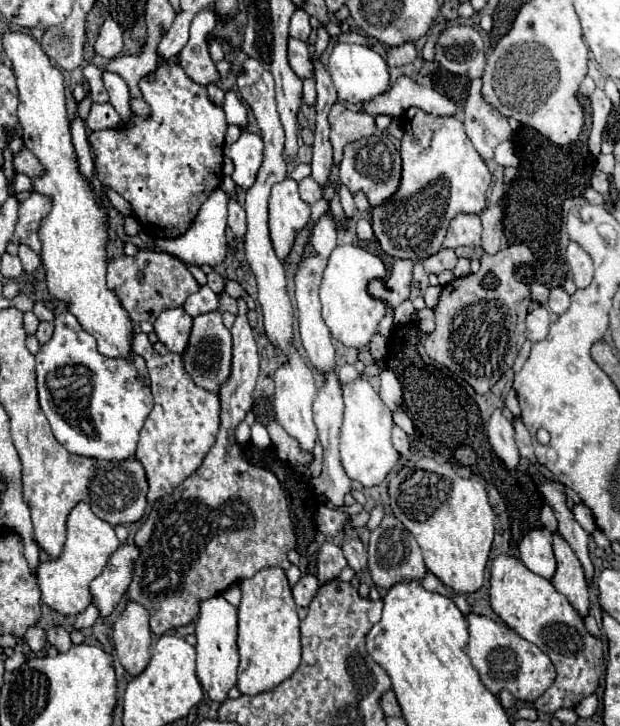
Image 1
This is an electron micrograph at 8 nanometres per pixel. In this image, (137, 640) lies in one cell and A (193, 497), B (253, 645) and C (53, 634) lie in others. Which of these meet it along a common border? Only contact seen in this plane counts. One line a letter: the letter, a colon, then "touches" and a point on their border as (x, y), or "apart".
A: touches (148, 614)
B: apart
C: apart

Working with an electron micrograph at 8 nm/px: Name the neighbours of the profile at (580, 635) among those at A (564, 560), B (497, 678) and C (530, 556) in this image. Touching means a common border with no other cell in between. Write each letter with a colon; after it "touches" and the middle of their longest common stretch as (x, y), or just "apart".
A: touches (566, 598)
B: touches (538, 648)
C: touches (532, 570)

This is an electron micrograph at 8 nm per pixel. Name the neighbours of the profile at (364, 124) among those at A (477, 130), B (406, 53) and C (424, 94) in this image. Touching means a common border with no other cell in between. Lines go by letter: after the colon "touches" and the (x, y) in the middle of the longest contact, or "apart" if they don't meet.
A: apart
B: apart
C: touches (369, 113)

